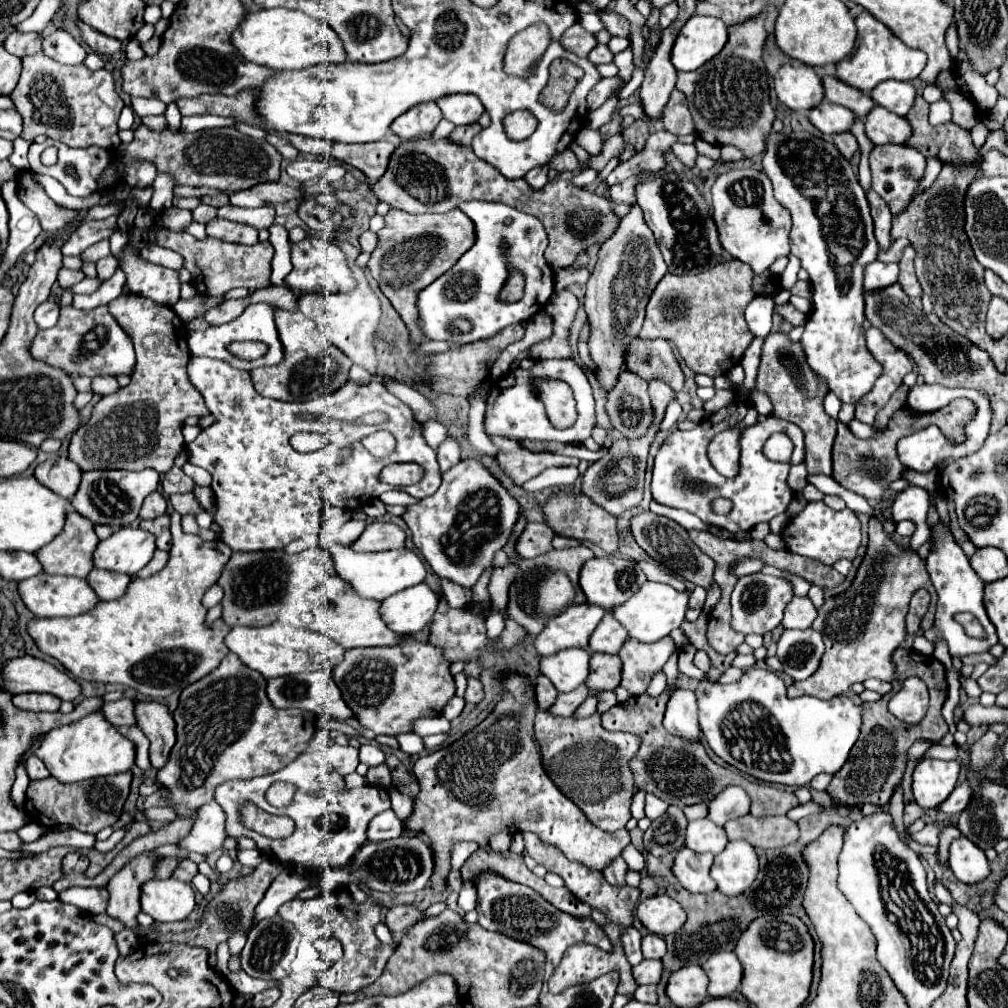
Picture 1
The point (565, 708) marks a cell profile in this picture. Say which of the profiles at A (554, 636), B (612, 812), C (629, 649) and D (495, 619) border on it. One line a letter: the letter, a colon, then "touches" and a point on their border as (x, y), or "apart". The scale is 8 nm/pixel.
A: apart
B: touches (558, 715)
C: apart
D: apart

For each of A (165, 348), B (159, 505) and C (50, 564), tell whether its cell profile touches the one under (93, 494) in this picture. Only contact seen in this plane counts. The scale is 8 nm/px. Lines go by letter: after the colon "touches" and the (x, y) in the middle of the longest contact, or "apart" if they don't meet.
A: touches (125, 469)
B: touches (144, 499)
C: touches (82, 515)

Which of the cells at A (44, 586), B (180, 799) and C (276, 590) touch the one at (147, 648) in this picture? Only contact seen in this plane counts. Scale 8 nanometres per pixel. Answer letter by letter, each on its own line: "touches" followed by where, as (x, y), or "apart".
A: touches (86, 612)
B: touches (205, 674)
C: touches (224, 567)

